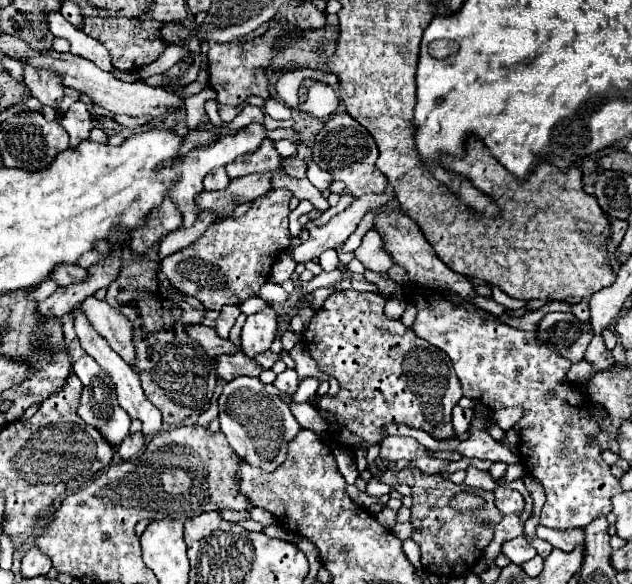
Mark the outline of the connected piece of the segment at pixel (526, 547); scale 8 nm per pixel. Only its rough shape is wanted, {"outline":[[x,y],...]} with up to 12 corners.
{"outline":[[526,536],[502,544],[502,552],[514,562],[532,560],[538,552]]}

